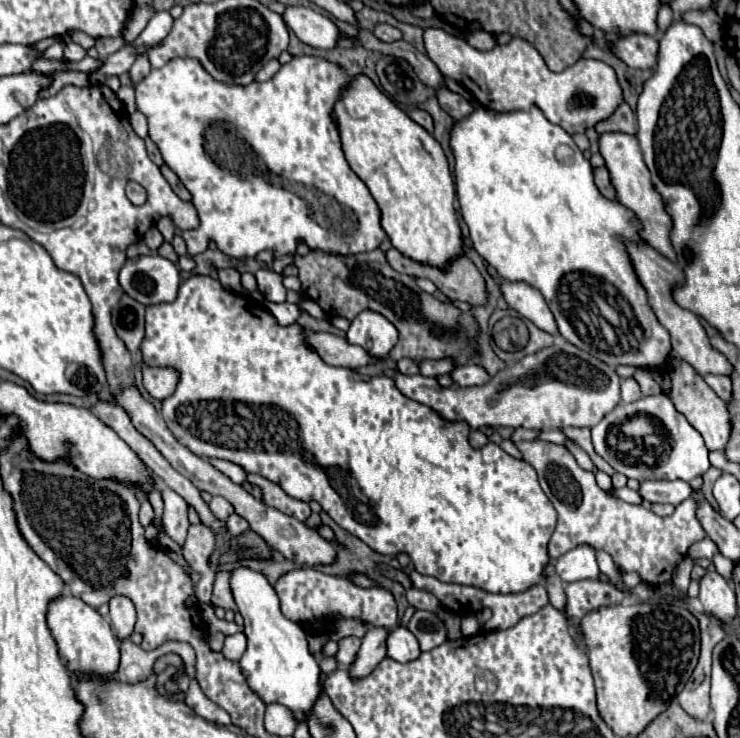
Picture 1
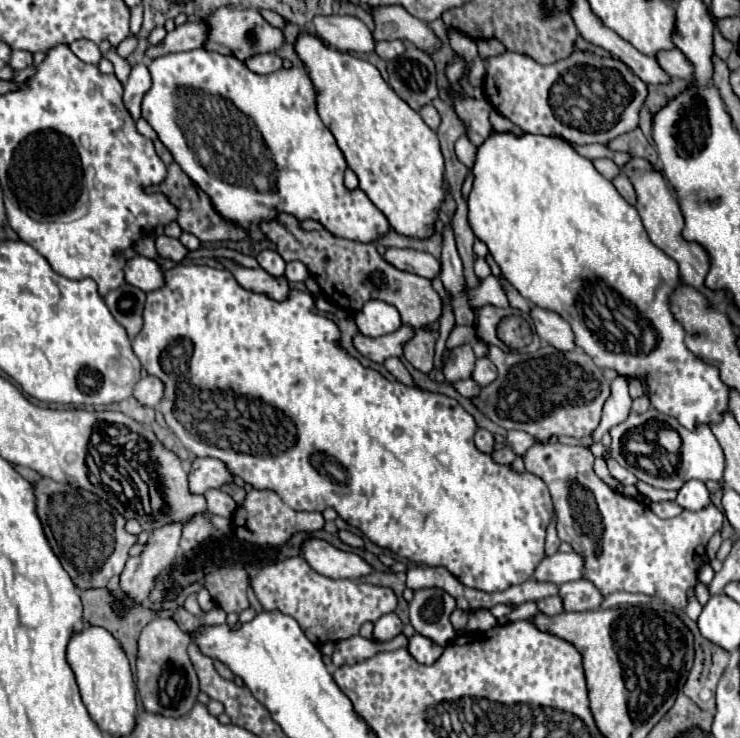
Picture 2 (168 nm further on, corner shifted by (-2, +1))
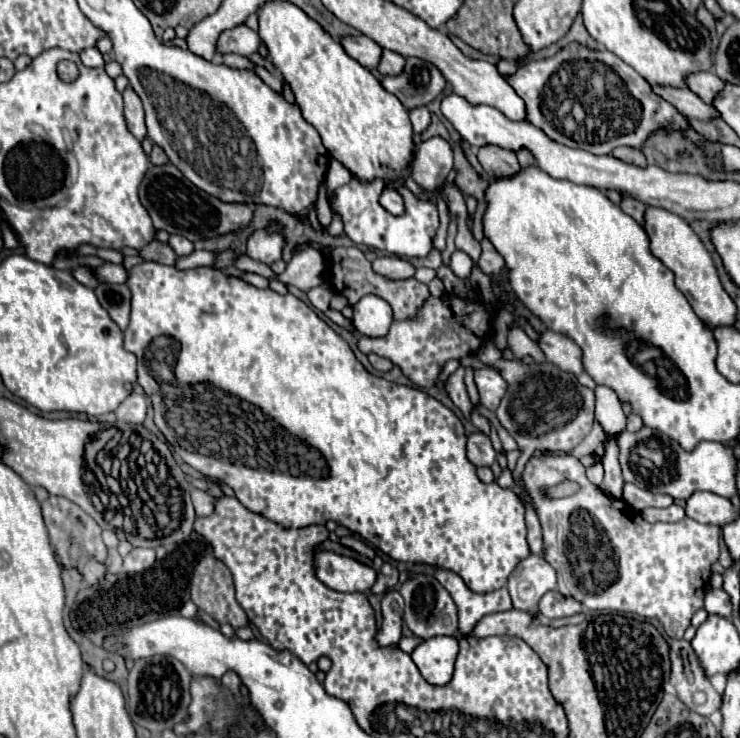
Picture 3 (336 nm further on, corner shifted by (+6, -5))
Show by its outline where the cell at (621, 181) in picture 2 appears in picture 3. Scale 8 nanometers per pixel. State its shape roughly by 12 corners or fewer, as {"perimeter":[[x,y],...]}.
{"perimeter":[[624,196],[620,202],[628,216],[642,224],[644,208],[642,202]]}

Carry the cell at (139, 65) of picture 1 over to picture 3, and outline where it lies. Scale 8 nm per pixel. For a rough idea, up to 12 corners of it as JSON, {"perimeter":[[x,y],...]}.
{"perimeter":[[132,86],[124,90],[124,118],[128,130],[146,136],[142,100]]}

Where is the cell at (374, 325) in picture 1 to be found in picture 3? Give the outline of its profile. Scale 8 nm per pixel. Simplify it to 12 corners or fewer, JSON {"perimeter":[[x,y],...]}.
{"perimeter":[[378,296],[354,306],[356,332],[382,338],[392,324],[392,308]]}

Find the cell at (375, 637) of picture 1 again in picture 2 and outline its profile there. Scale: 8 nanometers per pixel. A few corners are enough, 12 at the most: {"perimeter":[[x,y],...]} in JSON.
{"perimeter":[[386,614],[374,624],[380,642],[392,640],[402,632],[396,614]]}

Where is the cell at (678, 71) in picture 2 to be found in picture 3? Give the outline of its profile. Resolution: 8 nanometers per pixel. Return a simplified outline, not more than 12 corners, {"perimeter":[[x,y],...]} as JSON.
{"perimeter":[[692,72],[686,84],[708,104],[722,90],[722,80],[712,72]]}

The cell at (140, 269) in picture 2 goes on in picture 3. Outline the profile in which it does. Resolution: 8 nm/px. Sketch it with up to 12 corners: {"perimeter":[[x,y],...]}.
{"perimeter":[[106,262],[96,268],[102,282],[126,284],[128,270],[122,264]]}

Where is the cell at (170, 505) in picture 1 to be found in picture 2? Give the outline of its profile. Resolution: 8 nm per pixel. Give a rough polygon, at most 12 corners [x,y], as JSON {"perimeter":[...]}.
{"perimeter":[[180,524],[154,530],[128,558],[120,588],[144,602],[178,554]]}

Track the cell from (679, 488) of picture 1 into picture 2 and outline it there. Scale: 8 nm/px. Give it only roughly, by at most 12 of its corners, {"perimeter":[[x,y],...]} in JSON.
{"perimeter":[[690,480],[676,502],[686,510],[702,510],[712,504],[702,480]]}

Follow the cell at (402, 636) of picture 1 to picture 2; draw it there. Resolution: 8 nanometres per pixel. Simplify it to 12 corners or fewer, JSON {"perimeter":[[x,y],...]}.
{"perimeter":[[414,634],[408,650],[420,664],[430,666],[444,646]]}

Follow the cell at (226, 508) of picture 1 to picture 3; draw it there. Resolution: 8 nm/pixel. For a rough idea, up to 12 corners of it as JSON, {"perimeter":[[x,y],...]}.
{"perimeter":[[192,490],[192,504],[198,516],[214,512],[214,498]]}

